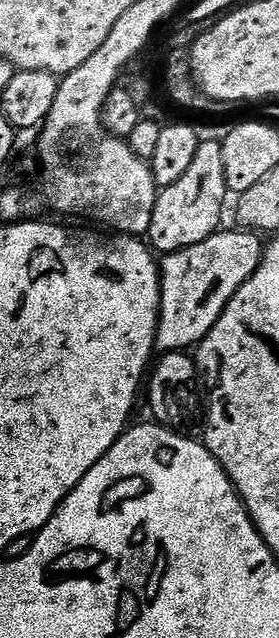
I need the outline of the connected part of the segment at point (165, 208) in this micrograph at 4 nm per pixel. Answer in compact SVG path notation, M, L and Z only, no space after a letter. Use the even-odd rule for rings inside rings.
M201 141L190 168L186 168L186 172L174 180L174 184L163 187L156 195L154 216L150 216L150 228L146 235L151 249L165 255L202 244L202 240L221 229L220 213L227 198L230 198L230 191L226 184L222 145L219 141Z

